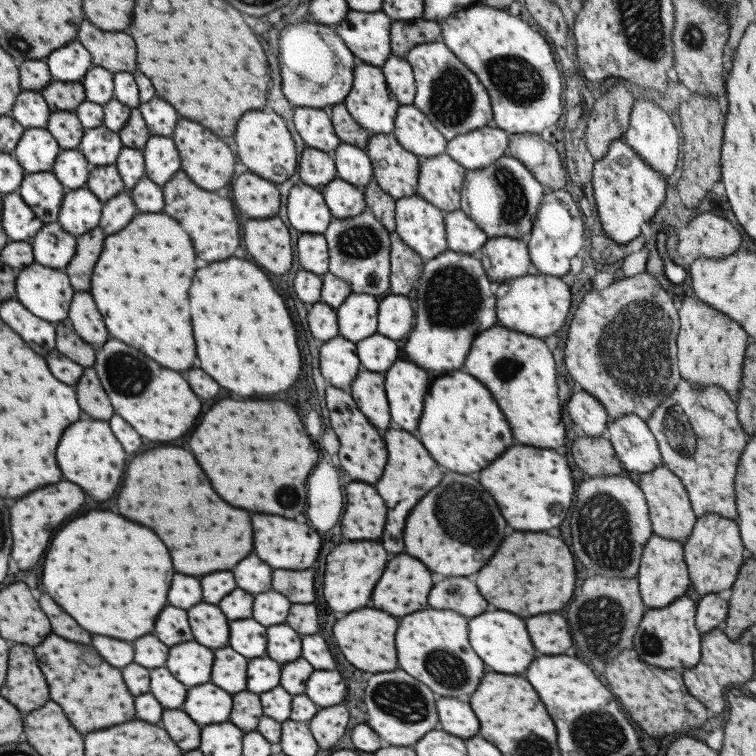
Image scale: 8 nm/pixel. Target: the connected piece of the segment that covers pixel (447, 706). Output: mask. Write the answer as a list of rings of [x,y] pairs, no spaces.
[[[437,697],[436,714],[438,727],[453,736],[468,739],[475,736],[479,730],[477,718],[471,712],[469,704],[459,702],[455,698]]]

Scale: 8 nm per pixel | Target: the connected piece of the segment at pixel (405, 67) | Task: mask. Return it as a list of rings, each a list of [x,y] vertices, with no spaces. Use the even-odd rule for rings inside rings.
[[[393,56],[387,57],[380,68],[387,88],[399,105],[412,104],[415,96],[414,78],[411,67],[405,58]]]

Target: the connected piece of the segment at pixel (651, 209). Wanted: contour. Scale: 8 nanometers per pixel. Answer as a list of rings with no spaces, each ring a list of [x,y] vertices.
[[[622,137],[613,139],[601,159],[592,168],[592,196],[596,216],[603,233],[615,243],[624,245],[639,234],[643,222],[647,222],[663,203],[665,179],[653,167],[649,167]]]

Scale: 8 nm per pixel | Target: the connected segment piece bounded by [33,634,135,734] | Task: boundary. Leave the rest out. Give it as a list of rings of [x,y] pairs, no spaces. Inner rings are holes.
[[[49,634],[35,650],[35,660],[49,686],[49,700],[61,706],[67,720],[79,734],[131,720],[133,696],[127,692],[119,670],[107,665],[91,646],[67,642]]]

